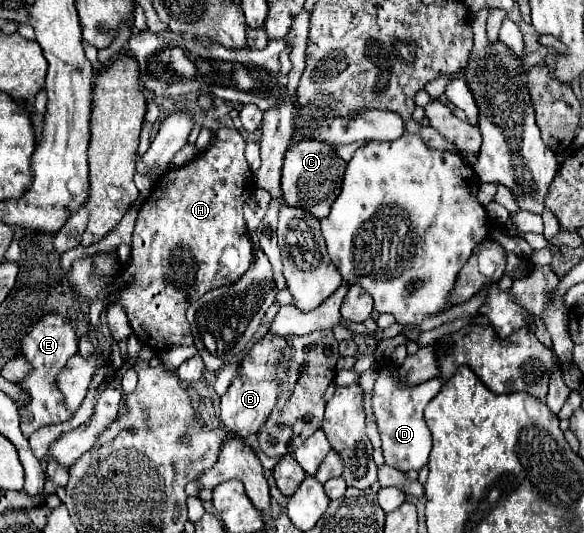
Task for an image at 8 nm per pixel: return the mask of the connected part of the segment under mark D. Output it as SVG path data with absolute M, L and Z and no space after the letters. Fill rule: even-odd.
M381 364L371 402L373 402L373 412L377 416L377 426L379 426L379 436L383 442L383 456L387 466L397 468L401 472L407 472L407 470L419 472L427 464L427 458L431 452L431 432L425 424L423 410L435 398L441 386L443 386L441 378L433 378L417 386L407 386L399 380L397 366Z

